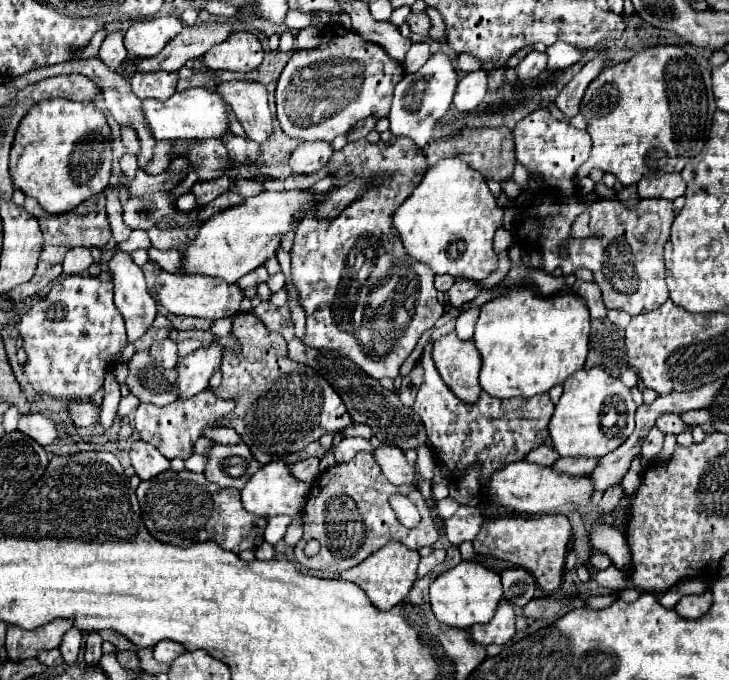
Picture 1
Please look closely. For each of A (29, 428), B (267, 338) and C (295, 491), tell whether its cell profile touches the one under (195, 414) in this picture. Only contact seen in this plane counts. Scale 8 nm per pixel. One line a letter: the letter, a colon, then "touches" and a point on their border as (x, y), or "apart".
A: apart
B: touches (226, 398)
C: apart

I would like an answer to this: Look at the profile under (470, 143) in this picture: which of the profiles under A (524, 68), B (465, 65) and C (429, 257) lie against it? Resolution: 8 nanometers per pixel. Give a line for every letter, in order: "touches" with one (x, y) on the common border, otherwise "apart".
A: apart
B: apart
C: touches (459, 159)

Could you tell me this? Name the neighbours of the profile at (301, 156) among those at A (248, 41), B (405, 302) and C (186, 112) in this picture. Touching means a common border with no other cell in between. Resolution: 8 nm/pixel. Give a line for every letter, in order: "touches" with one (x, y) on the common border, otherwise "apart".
A: apart
B: touches (329, 159)
C: apart

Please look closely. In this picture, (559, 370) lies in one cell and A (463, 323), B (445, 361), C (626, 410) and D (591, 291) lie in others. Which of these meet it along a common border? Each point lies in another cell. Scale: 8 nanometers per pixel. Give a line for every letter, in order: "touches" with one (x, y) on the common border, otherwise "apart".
A: touches (476, 322)
B: touches (481, 364)
C: touches (572, 374)
D: touches (585, 301)

